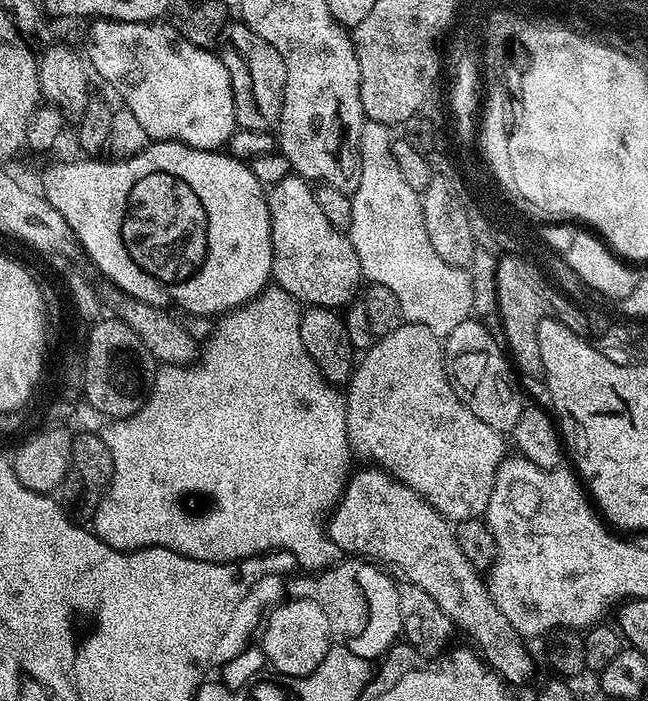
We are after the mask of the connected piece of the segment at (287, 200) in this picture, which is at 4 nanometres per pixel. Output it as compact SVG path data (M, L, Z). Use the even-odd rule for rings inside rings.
M295 174L267 189L272 243L272 275L275 287L286 290L304 306L339 309L357 295L362 262L351 239L339 232L318 207L313 185ZM356 287L357 291L356 291Z

